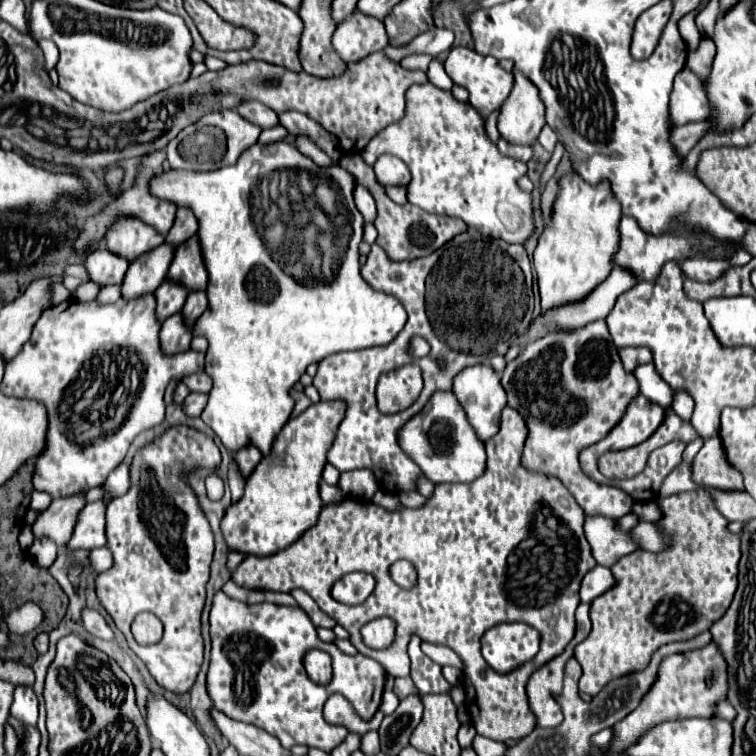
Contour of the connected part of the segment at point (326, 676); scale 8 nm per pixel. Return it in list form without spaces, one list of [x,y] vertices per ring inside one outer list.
[[[310,650],[304,656],[303,664],[314,682],[330,682],[330,654],[321,650]]]

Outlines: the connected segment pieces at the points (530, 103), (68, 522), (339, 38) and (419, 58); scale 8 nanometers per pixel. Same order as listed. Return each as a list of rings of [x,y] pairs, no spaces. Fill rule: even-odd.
[[[516,70],[514,76],[514,88],[498,110],[498,134],[512,144],[534,146],[540,130],[546,124],[544,104],[540,102],[536,86],[524,74]]]
[[[82,494],[52,500],[52,506],[48,510],[44,510],[32,526],[34,538],[36,540],[50,538],[56,546],[64,546],[68,542],[68,538],[72,536],[76,516],[82,510],[82,506],[84,506]]]
[[[354,12],[338,24],[336,34],[332,36],[332,46],[336,52],[340,52],[344,62],[356,62],[372,52],[386,48],[388,36],[382,22]]]
[[[410,54],[410,56],[406,56],[406,58],[402,58],[400,60],[400,64],[404,66],[404,68],[408,68],[408,70],[416,70],[416,68],[420,68],[420,70],[428,70],[428,64],[432,62],[432,56],[428,56],[428,54]]]

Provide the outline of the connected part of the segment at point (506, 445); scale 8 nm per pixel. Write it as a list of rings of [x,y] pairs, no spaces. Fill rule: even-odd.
[[[506,406],[502,410],[498,434],[486,442],[486,472],[474,482],[436,484],[432,496],[426,498],[424,506],[420,508],[386,510],[382,506],[376,506],[374,502],[348,496],[338,504],[326,504],[322,506],[316,524],[310,526],[294,544],[270,556],[246,556],[236,568],[236,578],[232,574],[232,580],[236,580],[238,586],[254,590],[268,588],[278,592],[290,592],[292,588],[302,588],[314,598],[314,602],[324,614],[328,614],[342,628],[348,630],[350,642],[356,646],[356,650],[368,658],[378,660],[390,676],[410,674],[408,642],[414,634],[420,636],[422,642],[444,644],[456,650],[466,666],[464,689],[466,696],[473,696],[468,712],[477,733],[498,742],[524,738],[536,726],[536,718],[530,712],[526,700],[526,682],[536,668],[558,656],[560,650],[564,650],[564,646],[572,640],[576,630],[575,611],[580,600],[578,588],[584,574],[596,566],[588,540],[584,538],[584,510],[578,506],[578,502],[558,478],[550,474],[536,474],[520,466],[524,440],[524,418],[516,410]],[[400,558],[410,560],[418,570],[420,582],[412,590],[402,590],[390,580],[388,568]],[[350,572],[368,572],[376,578],[374,592],[358,606],[340,604],[330,596],[332,584]],[[380,616],[390,616],[396,620],[396,640],[388,650],[370,650],[368,646],[364,646],[364,642],[360,642],[360,628],[362,624]],[[548,616],[556,618],[556,630],[546,622]],[[504,622],[524,622],[528,626],[532,624],[540,632],[542,642],[536,660],[532,660],[532,666],[520,666],[508,674],[499,674],[482,656],[480,640],[486,630]]]

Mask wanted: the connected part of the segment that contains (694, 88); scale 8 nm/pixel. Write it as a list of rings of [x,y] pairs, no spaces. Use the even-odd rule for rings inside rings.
[[[688,68],[680,70],[674,82],[674,90],[670,94],[668,120],[674,126],[680,126],[688,122],[700,122],[706,116],[708,116],[708,100],[700,78]]]

